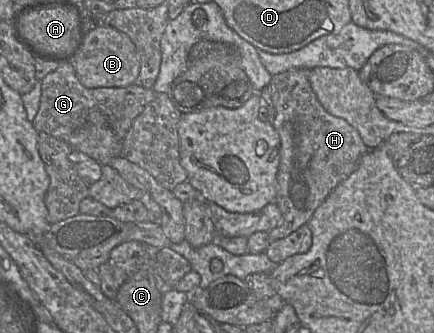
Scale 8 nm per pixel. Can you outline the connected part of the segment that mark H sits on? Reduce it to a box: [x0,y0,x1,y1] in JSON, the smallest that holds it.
[268,69,369,243]

